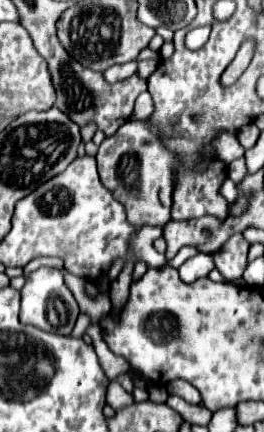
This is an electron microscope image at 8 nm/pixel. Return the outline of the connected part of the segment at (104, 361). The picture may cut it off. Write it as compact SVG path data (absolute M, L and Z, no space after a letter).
M93 323L93 325L87 329L87 335L91 337L93 349L95 349L97 357L99 357L99 363L101 363L101 367L103 367L103 371L105 371L105 375L107 375L109 379L115 379L115 377L121 375L121 373L129 373L129 375L135 379L135 373L133 373L133 369L129 367L129 363L127 363L125 359L121 359L119 355L113 355L113 351L109 351L109 347L107 347L103 335L101 335L101 327L99 327L97 323Z

